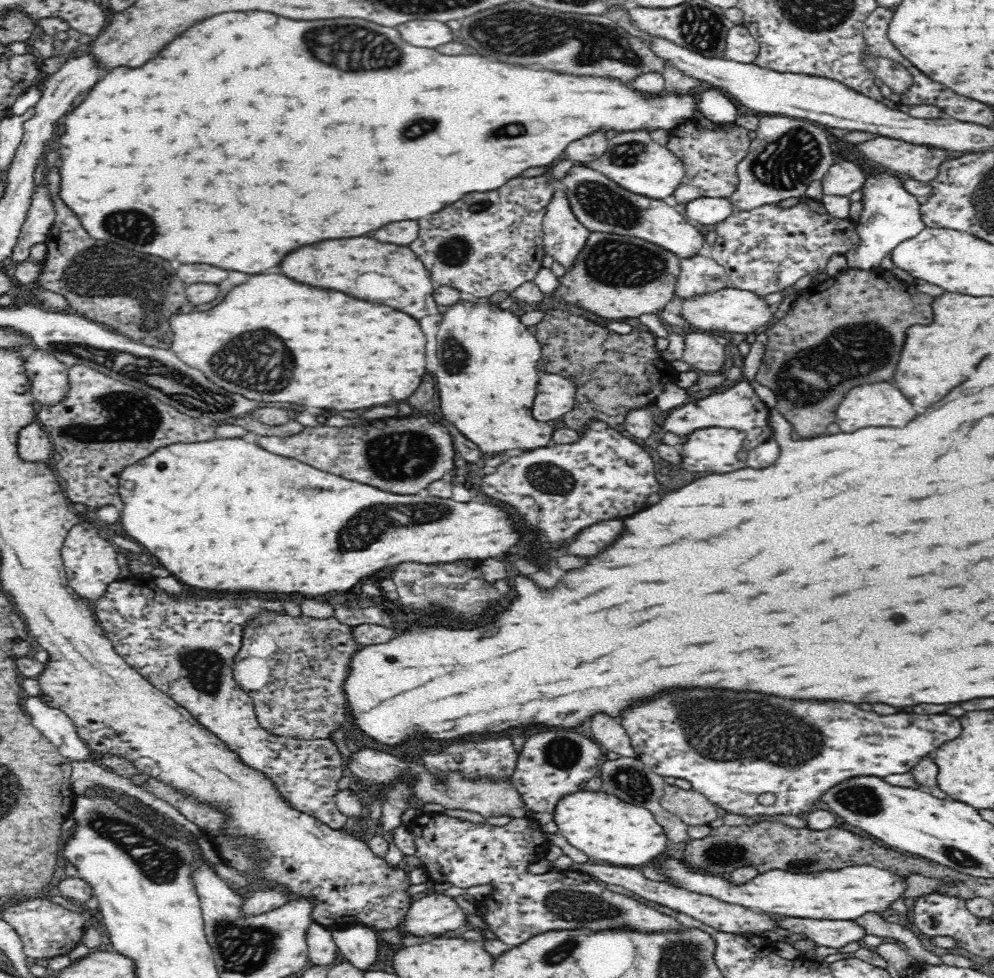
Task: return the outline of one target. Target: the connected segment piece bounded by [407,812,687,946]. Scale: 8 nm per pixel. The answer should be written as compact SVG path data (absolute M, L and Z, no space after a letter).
M419 813L407 825L415 840L415 855L432 882L451 882L460 888L490 884L493 888L483 904L488 912L483 919L490 930L510 946L520 946L542 932L562 930L629 930L641 934L686 932L686 926L676 918L662 914L656 908L608 890L590 875L571 868L533 874L527 871L540 852L532 849L547 840L547 834L532 820L512 819L504 826L476 823L444 814Z

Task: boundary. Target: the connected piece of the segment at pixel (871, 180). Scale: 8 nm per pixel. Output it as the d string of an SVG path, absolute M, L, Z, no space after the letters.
M862 162L863 183L860 187L862 194L862 212L856 222L857 247L848 249L843 255L849 269L869 270L879 267L882 258L898 244L915 238L924 228L921 220L921 200L910 193L904 185L905 176L890 170L882 170L878 166L870 166Z

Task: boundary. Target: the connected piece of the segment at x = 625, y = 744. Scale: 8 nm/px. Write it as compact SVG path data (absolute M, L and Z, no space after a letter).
M598 716L598 720L594 720L594 724L592 724L592 736L598 746L604 746L609 752L616 752L622 757L636 757L631 738L620 726L620 722L616 722L616 720Z

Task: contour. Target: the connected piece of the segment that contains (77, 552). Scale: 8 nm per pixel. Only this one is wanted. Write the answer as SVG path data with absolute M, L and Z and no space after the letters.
M90 523L76 524L66 535L61 550L61 559L68 584L90 604L106 590L107 584L118 578L120 568L116 563L115 546L102 538L98 529Z

